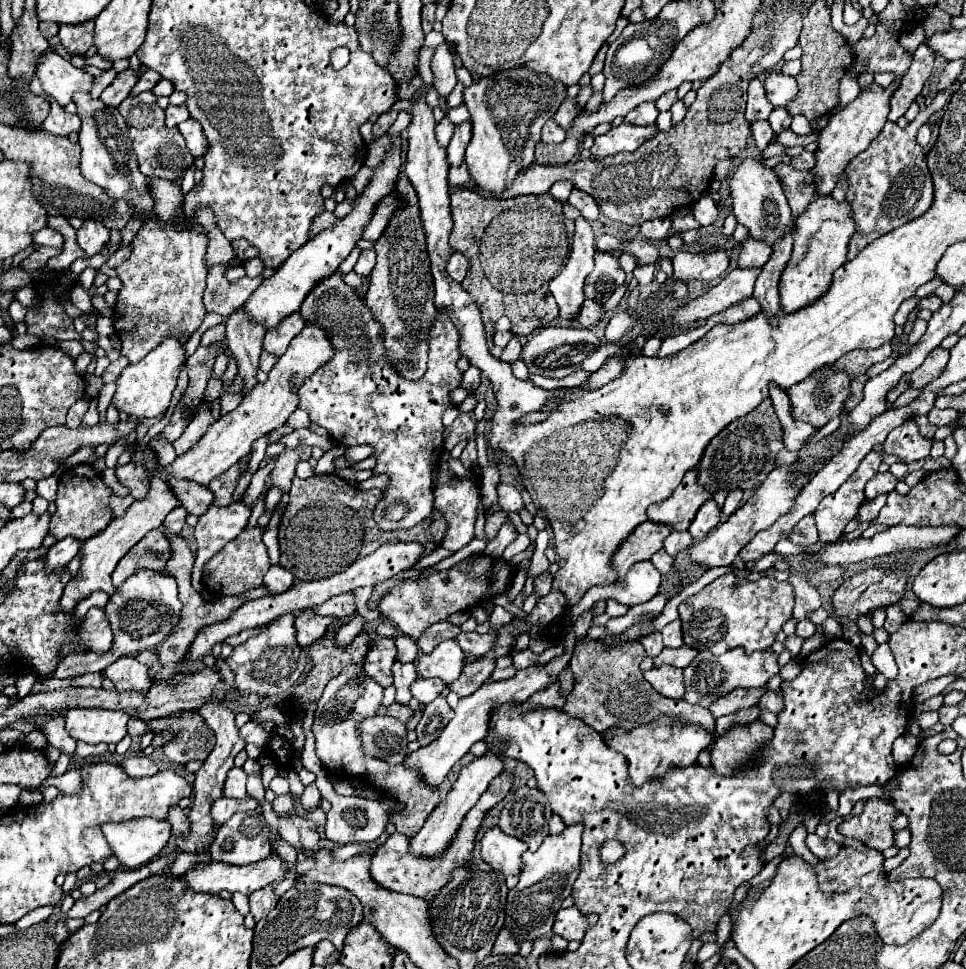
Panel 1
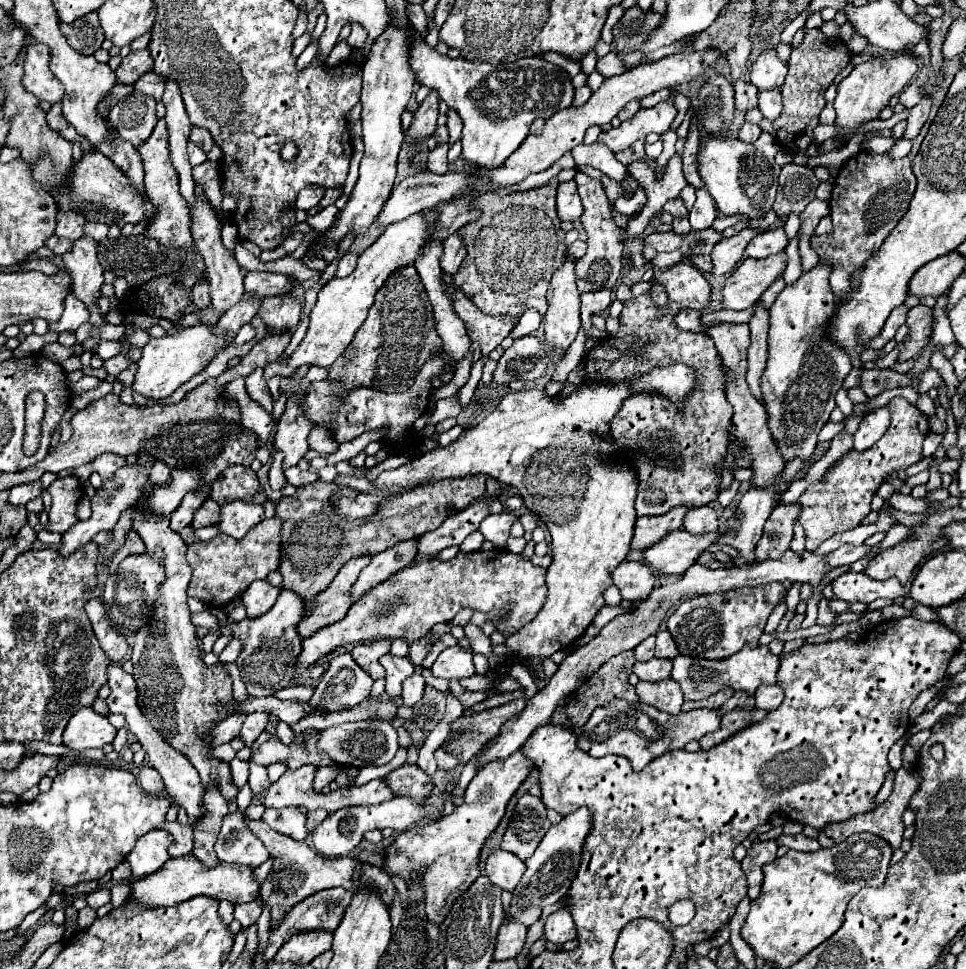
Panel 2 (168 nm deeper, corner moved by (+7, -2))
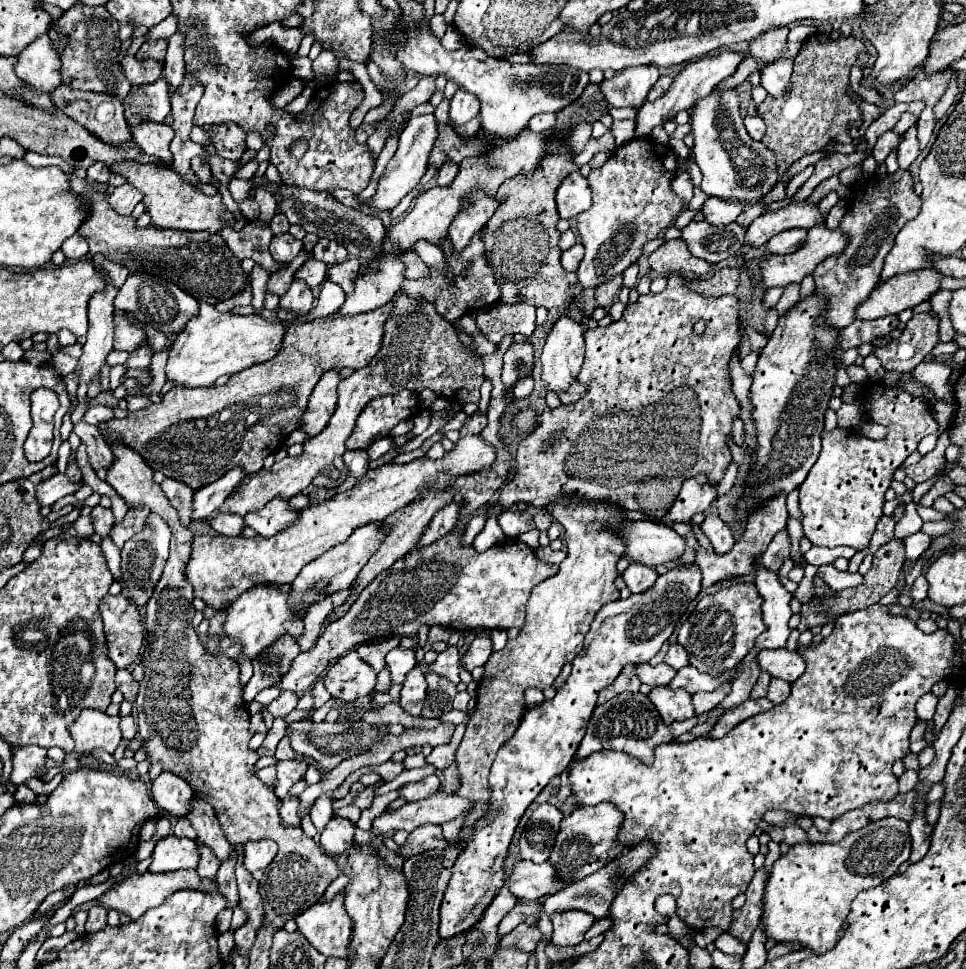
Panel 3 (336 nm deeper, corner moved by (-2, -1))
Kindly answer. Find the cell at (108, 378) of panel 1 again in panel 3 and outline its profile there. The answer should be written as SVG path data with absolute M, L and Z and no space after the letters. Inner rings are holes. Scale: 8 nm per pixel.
M140 346L138 350L130 352L130 358L128 358L128 362L124 366L126 368L148 368L152 354L154 352L150 350L150 346Z

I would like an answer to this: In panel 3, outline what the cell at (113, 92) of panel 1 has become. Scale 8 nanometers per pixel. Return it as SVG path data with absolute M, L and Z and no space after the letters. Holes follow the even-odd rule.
M158 40L158 42L144 42L136 54L138 60L142 58L154 58L158 62L164 62L166 58L166 46L168 46L168 40Z

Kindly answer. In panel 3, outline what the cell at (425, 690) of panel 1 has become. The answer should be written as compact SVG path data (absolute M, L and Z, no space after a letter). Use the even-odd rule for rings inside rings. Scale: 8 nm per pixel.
M416 666L414 670L410 670L406 674L406 682L402 686L402 692L400 692L400 706L410 712L412 716L420 716L420 710L422 710L422 702L424 702L424 696L426 696L426 678L424 678L424 672L420 666Z

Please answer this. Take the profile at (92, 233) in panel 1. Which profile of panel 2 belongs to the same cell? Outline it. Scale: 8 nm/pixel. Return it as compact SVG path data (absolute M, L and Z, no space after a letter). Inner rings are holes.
M85 237L81 243L73 243L73 251L63 257L63 263L73 279L73 295L85 303L91 317L89 323L93 327L101 327L105 323L103 313L99 311L97 301L103 297L103 267L97 259L97 247L93 247L93 239Z

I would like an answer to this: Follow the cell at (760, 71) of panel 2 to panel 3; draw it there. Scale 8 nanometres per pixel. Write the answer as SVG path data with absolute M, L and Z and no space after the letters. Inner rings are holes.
M772 28L766 34L758 36L752 44L750 44L750 54L758 60L762 60L764 64L776 62L782 58L782 54L786 52L788 46L788 28Z

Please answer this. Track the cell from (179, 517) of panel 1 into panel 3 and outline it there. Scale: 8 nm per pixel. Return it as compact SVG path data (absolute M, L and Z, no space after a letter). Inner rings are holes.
M232 468L228 474L212 482L210 486L202 486L202 490L194 492L194 520L204 520L208 518L218 506L226 500L226 496L242 482L244 472L242 468Z

